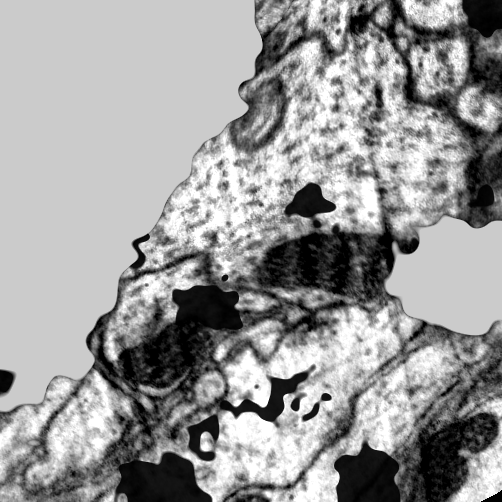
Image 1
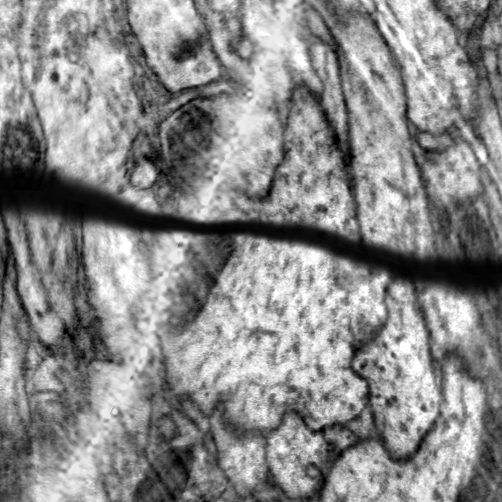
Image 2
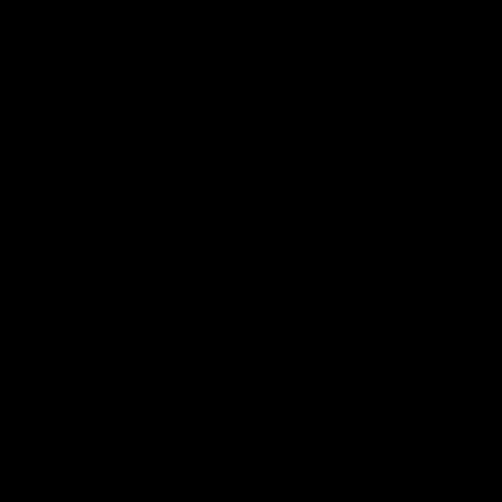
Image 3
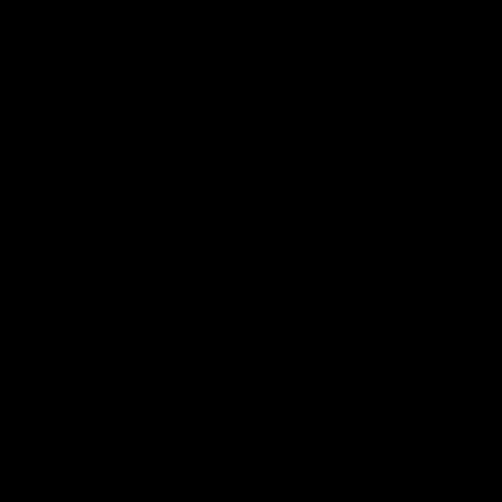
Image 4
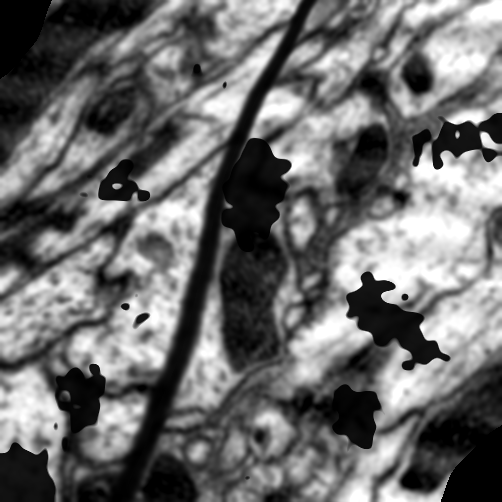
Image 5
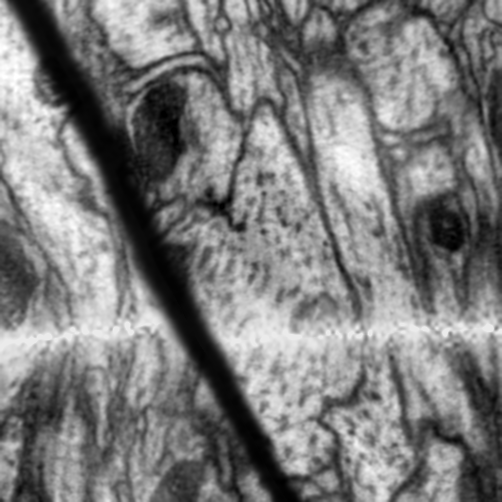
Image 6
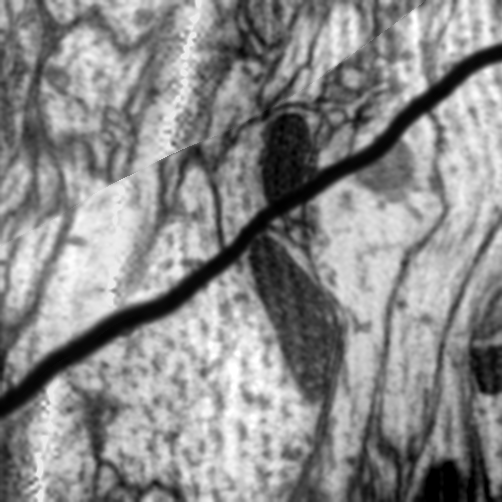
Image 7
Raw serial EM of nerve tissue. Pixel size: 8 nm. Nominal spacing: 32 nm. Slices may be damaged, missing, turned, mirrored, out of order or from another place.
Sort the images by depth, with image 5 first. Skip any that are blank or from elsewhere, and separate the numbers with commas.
5, 2, 6, 1, 7

